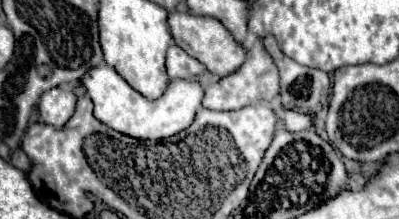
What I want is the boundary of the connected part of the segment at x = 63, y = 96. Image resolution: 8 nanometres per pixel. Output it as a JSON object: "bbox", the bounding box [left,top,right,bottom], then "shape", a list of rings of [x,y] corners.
{"bbox":[38,87,76,127],"shape":[[[54,87],[42,93],[38,111],[40,117],[54,127],[64,127],[66,121],[74,115],[76,109],[76,95],[66,87]]]}

